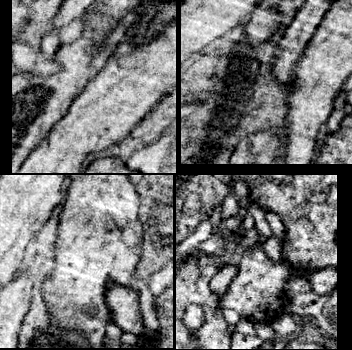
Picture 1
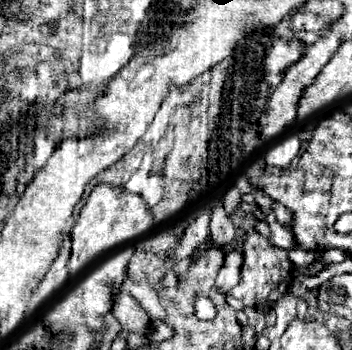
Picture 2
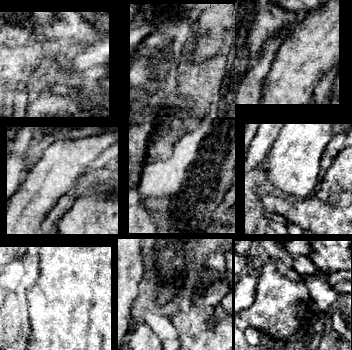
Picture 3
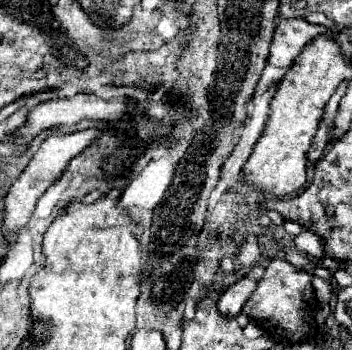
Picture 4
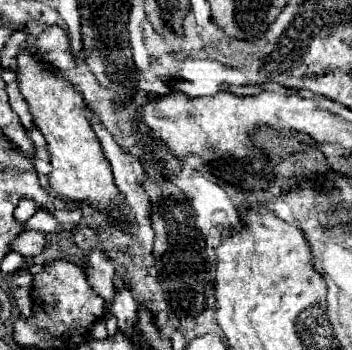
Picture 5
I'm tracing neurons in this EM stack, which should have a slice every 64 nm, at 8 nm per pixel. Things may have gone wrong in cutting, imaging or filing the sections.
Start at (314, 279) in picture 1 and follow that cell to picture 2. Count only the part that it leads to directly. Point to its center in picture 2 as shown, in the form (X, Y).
(333, 257)

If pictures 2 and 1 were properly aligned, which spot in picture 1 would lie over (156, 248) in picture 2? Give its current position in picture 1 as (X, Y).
(163, 260)

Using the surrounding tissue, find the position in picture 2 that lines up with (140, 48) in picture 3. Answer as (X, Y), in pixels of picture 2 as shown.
(139, 60)

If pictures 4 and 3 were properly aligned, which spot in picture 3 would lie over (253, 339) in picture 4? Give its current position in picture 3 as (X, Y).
(251, 346)

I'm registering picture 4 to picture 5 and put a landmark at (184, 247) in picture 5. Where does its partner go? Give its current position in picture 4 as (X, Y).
(167, 247)

